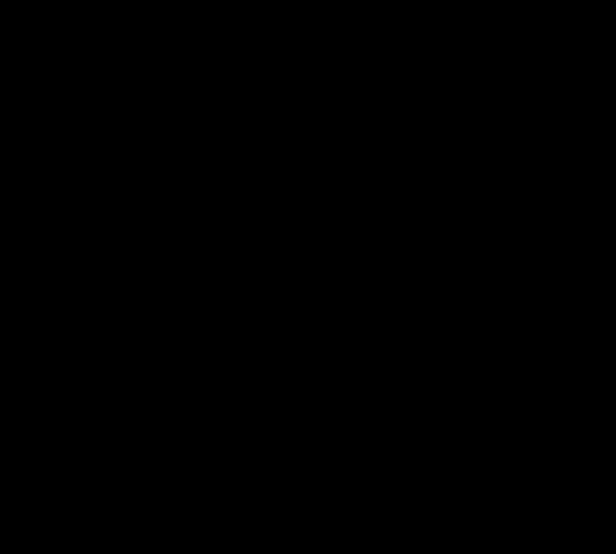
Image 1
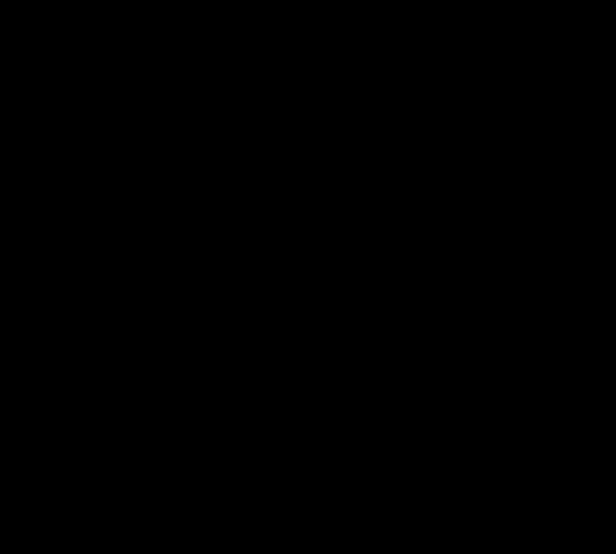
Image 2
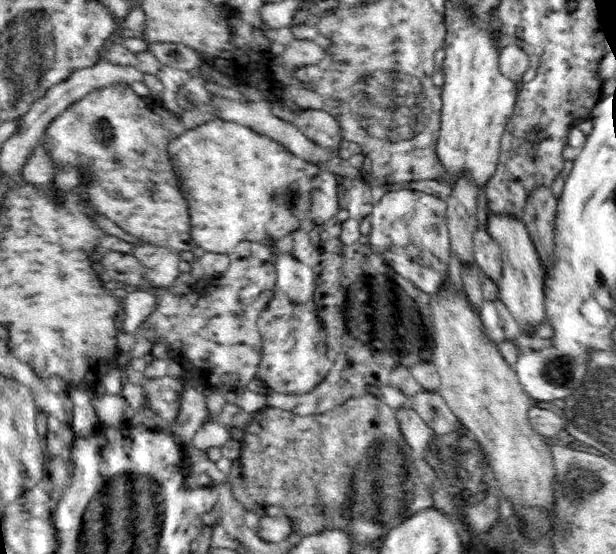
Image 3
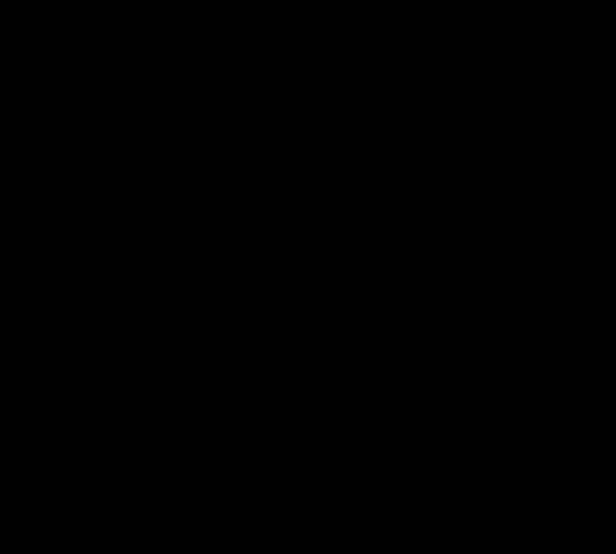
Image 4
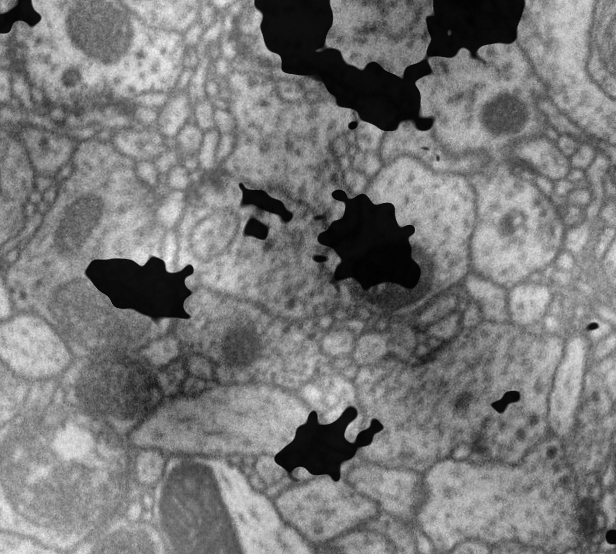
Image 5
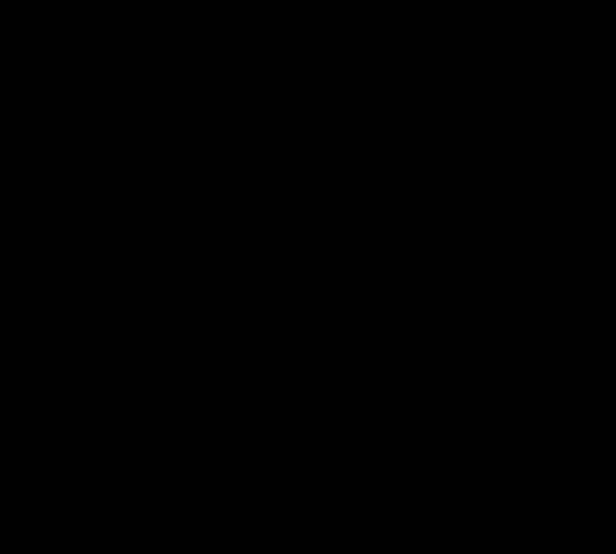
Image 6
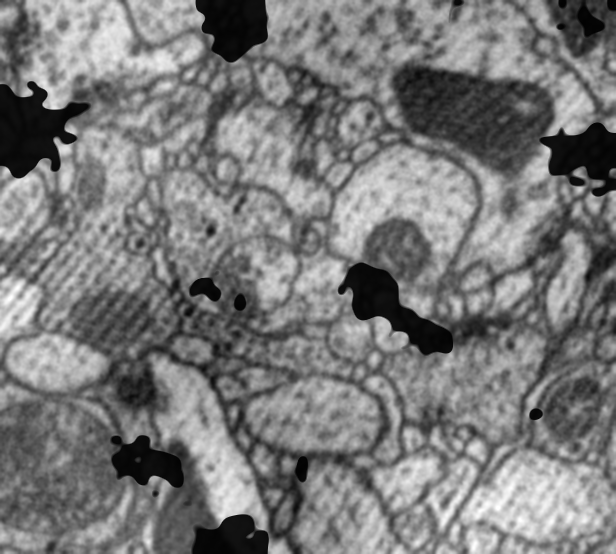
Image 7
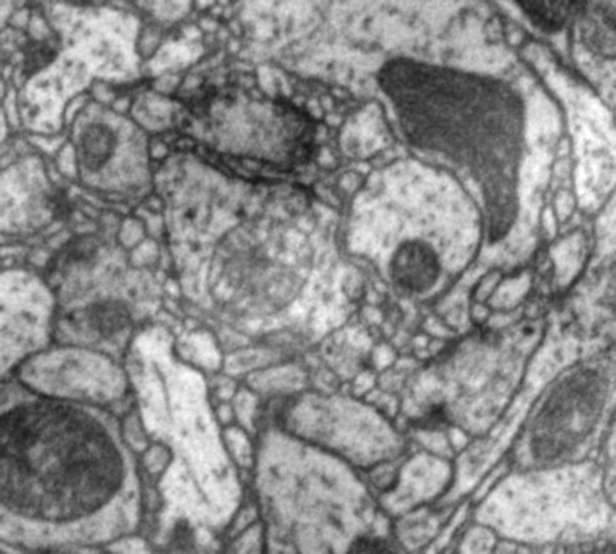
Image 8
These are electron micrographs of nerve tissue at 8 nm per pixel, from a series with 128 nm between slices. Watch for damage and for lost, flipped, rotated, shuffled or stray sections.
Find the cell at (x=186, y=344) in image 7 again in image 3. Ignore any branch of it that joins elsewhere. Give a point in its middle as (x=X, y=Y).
(x=417, y=432)

